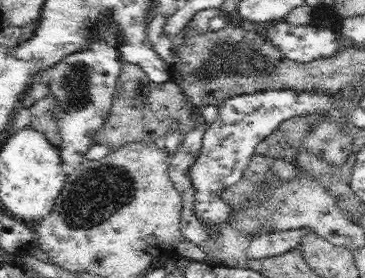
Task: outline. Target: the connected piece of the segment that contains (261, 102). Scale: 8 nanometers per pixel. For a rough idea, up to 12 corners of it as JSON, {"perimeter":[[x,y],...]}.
{"perimeter":[[275,89],[227,98],[189,175],[212,238],[255,148],[284,121],[322,117],[327,93]]}

